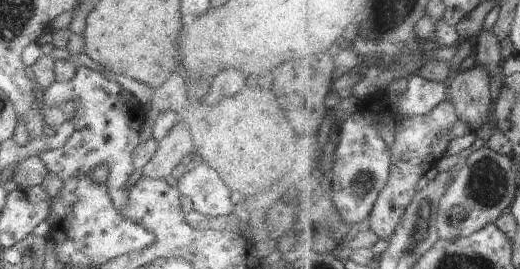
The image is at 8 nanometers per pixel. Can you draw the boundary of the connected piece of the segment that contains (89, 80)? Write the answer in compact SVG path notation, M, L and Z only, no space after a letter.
M79 65L75 75L66 82L55 80L44 91L43 108L62 106L73 102L76 107L76 119L72 122L74 132L65 145L60 148L38 154L46 165L48 172L55 173L62 180L75 174L91 174L92 171L106 163L109 177L106 180L111 201L121 214L128 202L128 185L131 173L134 173L134 151L140 144L140 126L145 121L143 105L122 85L108 80L100 73Z

